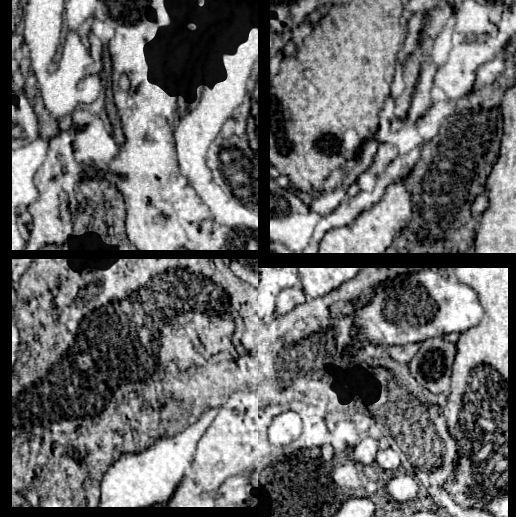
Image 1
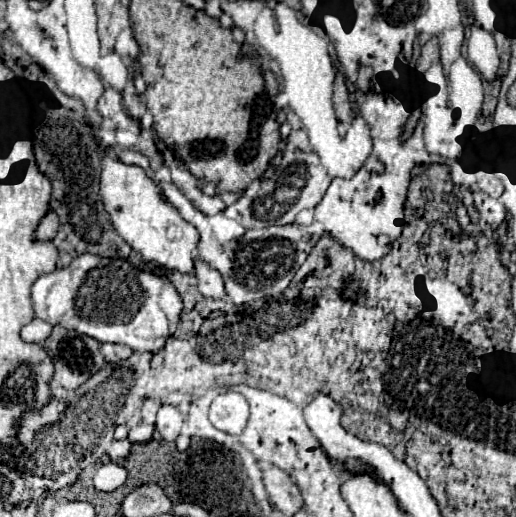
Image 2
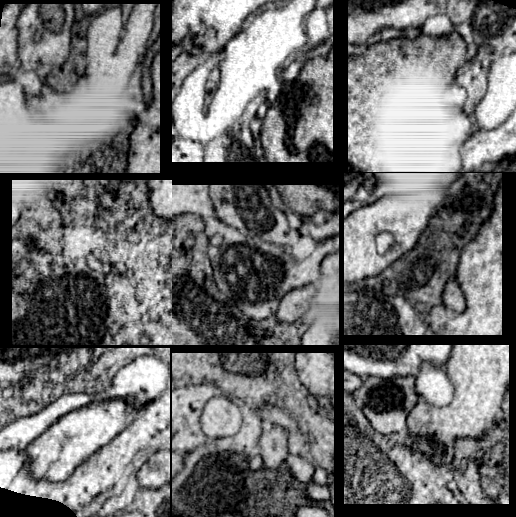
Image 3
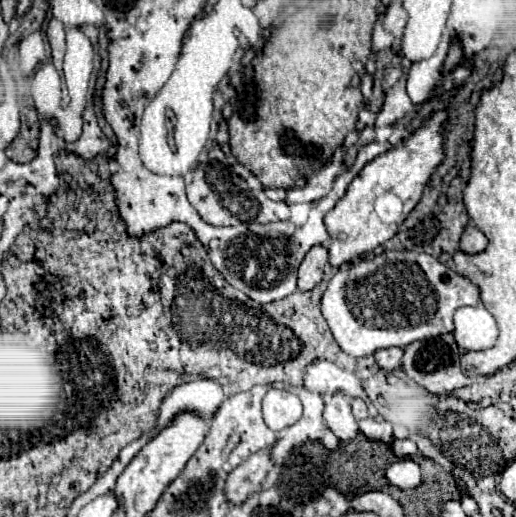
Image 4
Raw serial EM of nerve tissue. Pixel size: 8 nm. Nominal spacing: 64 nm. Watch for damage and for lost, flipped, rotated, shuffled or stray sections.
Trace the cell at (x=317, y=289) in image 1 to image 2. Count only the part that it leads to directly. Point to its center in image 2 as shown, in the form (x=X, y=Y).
(x=154, y=230)

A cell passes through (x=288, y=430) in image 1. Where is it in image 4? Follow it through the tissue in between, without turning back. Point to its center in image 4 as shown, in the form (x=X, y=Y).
(x=282, y=409)

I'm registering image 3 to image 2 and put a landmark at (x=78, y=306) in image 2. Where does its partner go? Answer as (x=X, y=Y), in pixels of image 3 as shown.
(x=403, y=350)

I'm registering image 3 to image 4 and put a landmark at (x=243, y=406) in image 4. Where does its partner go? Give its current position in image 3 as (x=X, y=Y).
(x=184, y=400)

